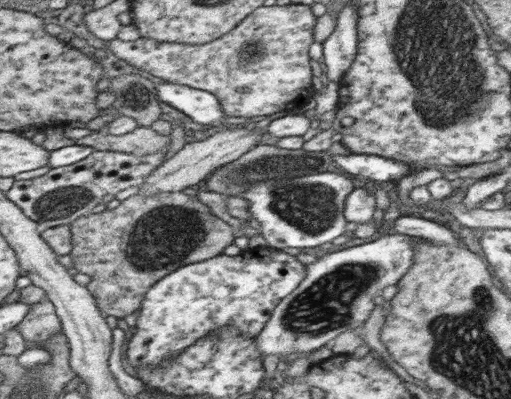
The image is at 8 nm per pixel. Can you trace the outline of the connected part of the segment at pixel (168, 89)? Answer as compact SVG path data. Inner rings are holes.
M157 79L154 80L154 91L157 100L181 111L195 123L208 127L226 127L220 101L211 93Z

